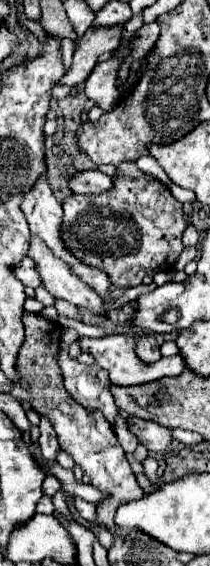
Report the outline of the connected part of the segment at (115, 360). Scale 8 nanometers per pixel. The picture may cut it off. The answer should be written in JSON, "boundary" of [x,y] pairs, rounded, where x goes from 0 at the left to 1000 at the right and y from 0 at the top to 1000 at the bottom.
{"boundary":[[[576,588],[500,592],[500,595],[471,595],[471,599],[376,595],[376,610],[386,610],[386,620],[433,624],[452,631],[452,638],[462,638],[471,648],[490,648],[490,652],[519,655],[538,680],[595,680],[595,684],[605,680],[681,680],[681,677],[710,677],[710,673],[748,673],[767,666],[843,666],[881,652],[862,627],[776,631],[776,634],[757,634],[748,641],[729,641],[710,648],[681,645],[671,634],[652,634],[652,624],[633,620],[633,595],[576,592]]]}

